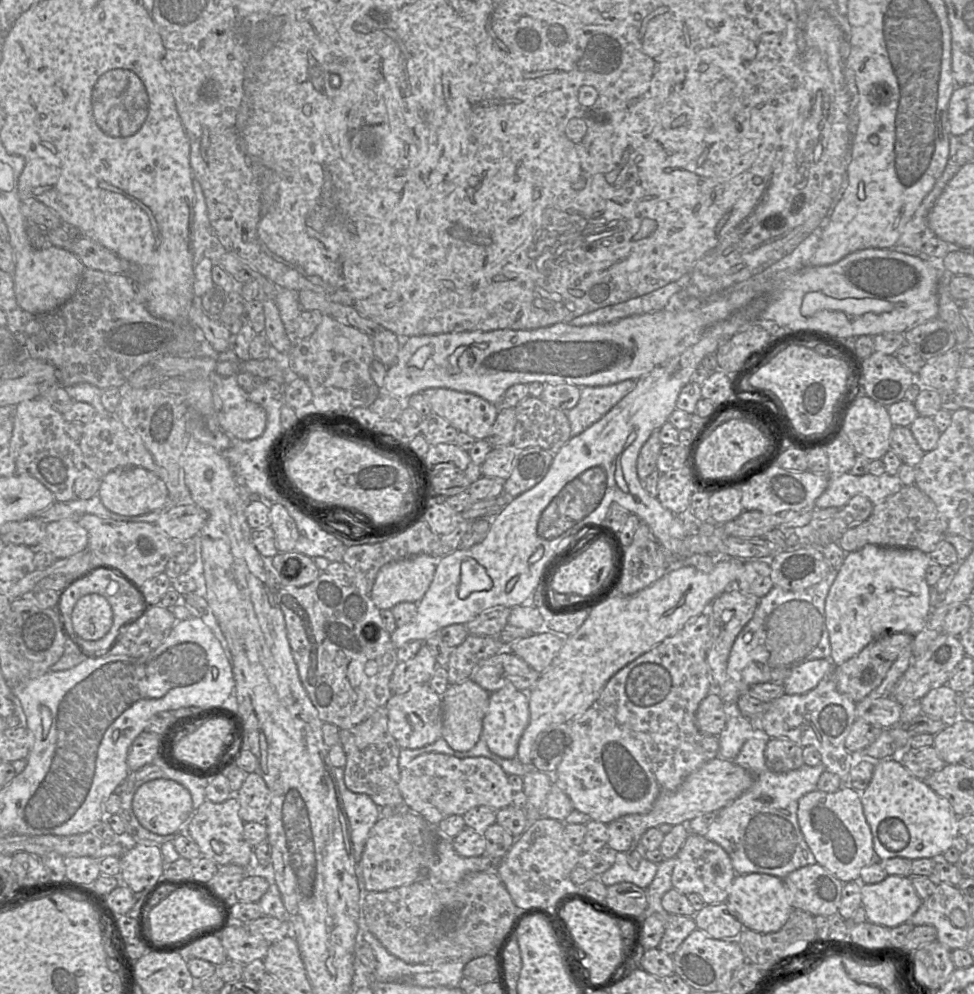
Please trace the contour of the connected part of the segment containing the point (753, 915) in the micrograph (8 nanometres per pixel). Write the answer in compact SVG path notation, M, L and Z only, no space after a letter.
M762 873L736 875L730 886L726 903L729 909L736 913L744 928L762 934L779 931L793 911L783 879Z

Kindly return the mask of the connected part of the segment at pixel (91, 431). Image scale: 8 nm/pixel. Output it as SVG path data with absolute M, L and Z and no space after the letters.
M98 416L85 424L81 438L77 442L82 452L83 468L94 472L99 478L118 468L142 468L161 478L161 467L151 453L115 416Z

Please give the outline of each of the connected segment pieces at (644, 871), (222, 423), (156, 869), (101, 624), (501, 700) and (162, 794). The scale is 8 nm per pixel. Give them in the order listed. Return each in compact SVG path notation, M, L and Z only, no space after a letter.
M630 849L618 852L613 866L597 878L607 887L629 882L646 889L655 878L657 870L658 864L644 858L641 849Z
M246 401L231 409L221 409L217 423L223 433L236 440L260 437L267 423L267 414L259 405Z
M136 843L120 857L120 862L120 881L137 895L137 901L169 879L163 877L165 860L160 845Z
M87 594L74 605L71 621L73 630L79 638L87 641L99 640L112 627L112 608L103 596Z
M503 687L491 692L488 706L483 718L481 738L489 750L502 758L515 759L518 753L519 741L529 723L528 691L516 687Z
M155 779L142 784L135 792L122 791L121 814L127 821L129 808L145 829L158 835L178 835L183 833L185 825L194 813L190 792L173 780Z

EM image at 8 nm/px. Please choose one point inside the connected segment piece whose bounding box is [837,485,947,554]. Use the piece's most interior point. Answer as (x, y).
(909, 518)

